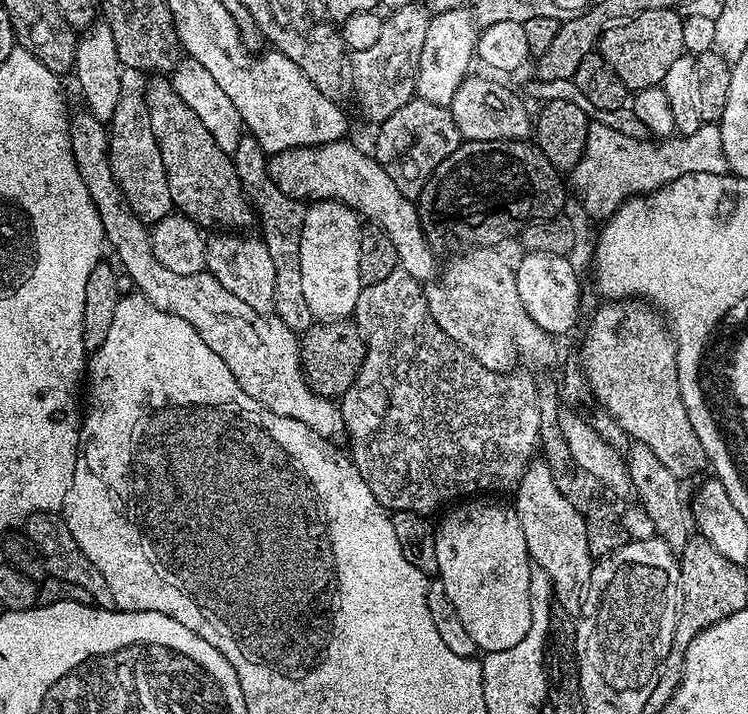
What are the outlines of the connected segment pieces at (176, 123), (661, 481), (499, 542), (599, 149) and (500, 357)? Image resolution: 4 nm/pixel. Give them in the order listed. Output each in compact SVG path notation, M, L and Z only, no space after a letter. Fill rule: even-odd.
M171 79L149 80L152 81L148 84L146 99L150 110L150 130L154 130L162 154L162 166L166 166L166 183L170 185L173 209L188 216L204 230L247 229L244 227L253 223L254 213L240 190L240 179L232 165L231 155L214 142L214 134L202 126L202 118L182 102Z
M632 442L627 445L627 448L626 463L634 494L644 503L644 508L648 511L648 520L656 527L655 535L664 540L673 550L682 550L694 536L690 504L686 498L684 501L684 492L680 489L683 488L682 481L674 474L670 474L670 470L666 470L665 464L657 458L654 450L650 450L650 446Z
M480 496L455 505L439 524L435 534L438 559L438 579L446 590L458 617L477 644L479 651L492 655L510 650L525 638L530 630L530 570L531 556L526 546L522 524L515 507L498 506L492 496Z
M594 122L589 125L586 150L572 171L572 178L575 178L582 192L585 212L598 220L605 220L625 200L650 194L686 174L726 174L728 169L725 150L722 148L721 130L717 123L704 122L694 134L671 136L657 142L626 136L604 124Z
M471 247L469 250L464 250L468 252L462 252L455 256L440 272L440 281L442 280L442 286L436 286L437 284L430 284L425 287L425 307L428 308L431 312L431 317L434 318L435 324L439 326L444 334L447 337L450 337L464 352L470 353L472 357L483 368L490 370L491 372L499 372L501 374L508 374L517 367L516 364L521 359L522 361L528 364L550 364L553 362L556 356L556 348L554 346L553 335L542 330L538 326L536 320L530 318L530 314L527 314L525 304L522 302L521 298L518 295L517 288L517 278L515 267L500 254L500 250L497 247Z

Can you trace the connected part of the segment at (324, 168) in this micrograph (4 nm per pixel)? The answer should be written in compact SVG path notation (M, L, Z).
M347 139L335 140L329 144L317 144L314 148L277 152L268 162L270 178L274 178L282 194L293 196L298 201L338 200L347 204L365 221L380 227L390 242L394 242L396 259L403 271L409 272L421 284L433 281L437 277L438 266L435 266L433 247L420 225L417 205L404 197L398 186L394 186L390 174L386 174L376 159L348 143Z

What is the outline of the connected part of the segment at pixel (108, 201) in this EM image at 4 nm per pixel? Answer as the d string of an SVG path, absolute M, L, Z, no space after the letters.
M80 110L77 116L73 115L70 124L72 153L82 174L82 182L98 210L98 218L102 218L104 239L111 251L112 248L116 251L119 267L122 272L124 267L123 275L132 281L135 291L158 306L158 310L166 310L168 315L182 318L185 324L192 325L202 342L206 342L206 346L214 350L226 366L230 366L230 374L234 374L238 386L242 386L250 398L262 402L266 410L302 422L321 438L341 435L344 419L337 401L316 393L304 376L297 333L291 332L278 318L255 312L246 306L246 302L234 298L234 294L230 294L230 290L226 290L226 286L222 286L222 282L207 270L196 274L174 274L166 270L152 253L149 229L128 209L114 178L108 161L108 128L84 110Z

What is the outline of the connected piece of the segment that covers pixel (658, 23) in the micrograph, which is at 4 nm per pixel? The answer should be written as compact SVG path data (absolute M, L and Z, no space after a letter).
M675 8L642 10L642 14L634 14L634 18L610 25L600 36L598 51L610 70L614 70L618 78L622 78L629 93L655 88L662 84L666 70L685 53L682 42L683 25L684 16Z

